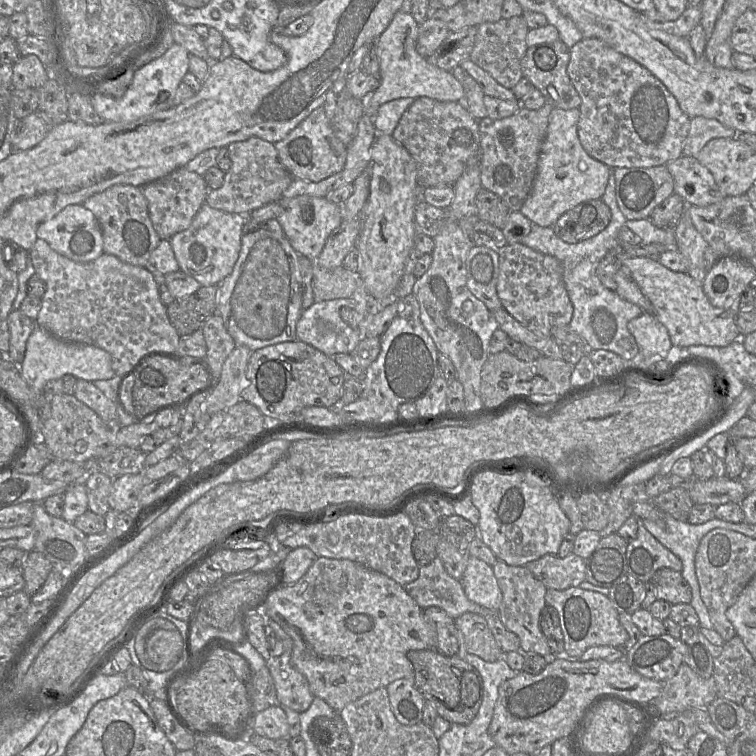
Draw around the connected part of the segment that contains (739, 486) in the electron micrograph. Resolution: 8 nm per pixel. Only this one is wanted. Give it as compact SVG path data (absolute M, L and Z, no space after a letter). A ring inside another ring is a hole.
M713 477L707 481L695 481L689 495L694 504L717 507L727 503L741 504L747 496L747 490L741 479Z

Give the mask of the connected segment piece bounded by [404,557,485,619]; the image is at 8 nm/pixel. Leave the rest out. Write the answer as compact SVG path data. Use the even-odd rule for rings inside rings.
M439 557L419 567L418 578L404 588L422 609L438 607L453 619L467 612L485 615L485 608L468 599L461 581L446 571Z

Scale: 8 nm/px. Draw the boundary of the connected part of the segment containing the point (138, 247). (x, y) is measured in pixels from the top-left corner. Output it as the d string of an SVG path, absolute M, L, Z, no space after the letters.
M128 184L113 185L87 198L82 205L94 214L101 227L104 253L114 255L131 265L146 265L161 238L153 228L148 203L141 187Z

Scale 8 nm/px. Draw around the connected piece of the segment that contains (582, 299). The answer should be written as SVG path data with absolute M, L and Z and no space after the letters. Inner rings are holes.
M609 171L607 186L600 199L609 207L611 220L608 226L597 235L570 244L561 240L552 227L533 224L530 233L522 240L521 244L543 254L551 255L561 262L564 270L564 283L573 305L573 315L569 323L571 330L580 335L591 349L613 352L624 361L629 362L638 354L639 348L635 338L628 331L627 324L630 320L639 317L644 310L622 299L616 291L604 287L596 275L599 262L618 248L618 233L627 221L616 201L615 177L612 171ZM622 338L629 340L630 350L624 350L618 345L618 341Z

